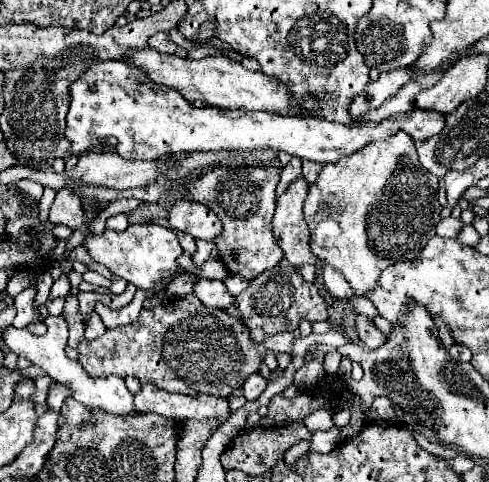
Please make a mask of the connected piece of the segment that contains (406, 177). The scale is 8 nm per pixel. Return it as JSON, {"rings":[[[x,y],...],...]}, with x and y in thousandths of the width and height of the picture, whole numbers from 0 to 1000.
{"rings":[[[816,272],[787,293],[759,293],[722,322],[697,326],[693,338],[669,338],[648,376],[632,388],[624,413],[624,459],[636,479],[636,521],[656,546],[693,558],[730,612],[767,600],[775,566],[816,541],[849,537],[865,508],[890,488],[902,425],[894,417],[894,367],[865,351],[853,330],[840,280]]]}

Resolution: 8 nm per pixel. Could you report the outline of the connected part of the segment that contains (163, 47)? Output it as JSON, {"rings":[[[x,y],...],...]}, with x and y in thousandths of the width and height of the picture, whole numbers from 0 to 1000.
{"rings":[[[317,68],[305,81],[305,98],[321,102],[321,106],[333,106],[333,110],[358,110],[358,102],[362,102],[362,93],[337,68]]]}

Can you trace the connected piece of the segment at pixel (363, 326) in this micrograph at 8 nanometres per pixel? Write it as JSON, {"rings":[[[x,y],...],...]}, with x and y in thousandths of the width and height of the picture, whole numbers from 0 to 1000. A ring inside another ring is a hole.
{"rings":[[[730,654],[730,691],[734,691],[734,703],[738,712],[751,720],[751,724],[771,724],[775,716],[783,716],[791,707],[791,699],[767,678],[767,670],[746,658],[746,654]]]}

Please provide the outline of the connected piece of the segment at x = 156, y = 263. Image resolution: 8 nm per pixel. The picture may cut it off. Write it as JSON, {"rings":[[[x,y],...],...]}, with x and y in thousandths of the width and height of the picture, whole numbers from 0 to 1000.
{"rings":[[[317,463],[264,467],[247,483],[215,475],[207,488],[182,488],[170,500],[170,512],[186,529],[190,546],[215,550],[235,575],[256,579],[260,587],[268,587],[284,600],[309,600],[313,591],[337,595],[346,587],[346,575],[358,571],[358,558],[362,558],[358,537],[374,521],[362,500],[358,479],[346,471],[317,467]]]}

